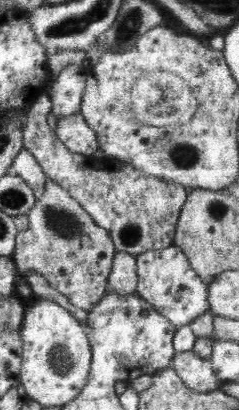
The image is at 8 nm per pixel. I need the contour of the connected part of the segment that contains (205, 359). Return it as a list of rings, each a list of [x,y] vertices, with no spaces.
[[[197,337],[193,351],[178,352],[170,367],[183,379],[183,382],[194,392],[208,392],[220,389],[222,380],[217,378],[213,365],[209,361],[212,337]]]

